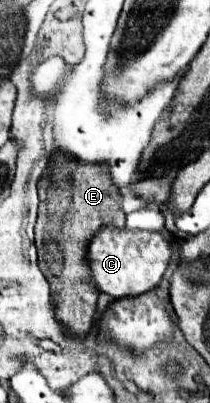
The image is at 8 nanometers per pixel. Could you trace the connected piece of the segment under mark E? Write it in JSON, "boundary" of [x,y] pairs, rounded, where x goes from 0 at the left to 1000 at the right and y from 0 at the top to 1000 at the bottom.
{"boundary":[[[262,382],[233,402],[205,447],[186,452],[186,541],[167,561],[167,605],[186,620],[186,665],[243,705],[243,725],[271,744],[271,784],[329,814],[338,829],[405,834],[462,789],[471,720],[424,695],[424,596],[490,561],[595,561],[595,531],[576,521],[567,467],[538,457],[519,427],[490,412],[386,407]]]}

